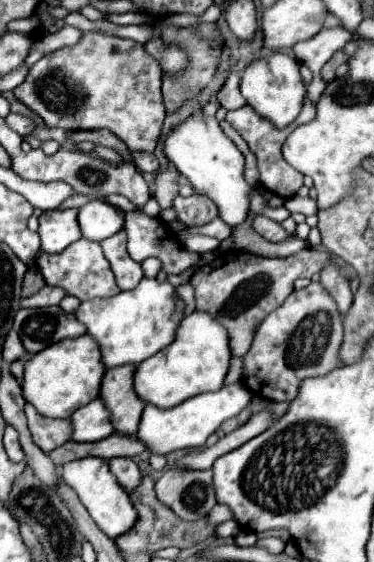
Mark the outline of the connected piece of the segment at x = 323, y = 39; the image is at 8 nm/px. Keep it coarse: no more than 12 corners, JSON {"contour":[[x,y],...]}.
{"contour":[[325,28],[293,46],[313,72],[307,98],[323,94],[319,70],[351,40],[343,28]]}

